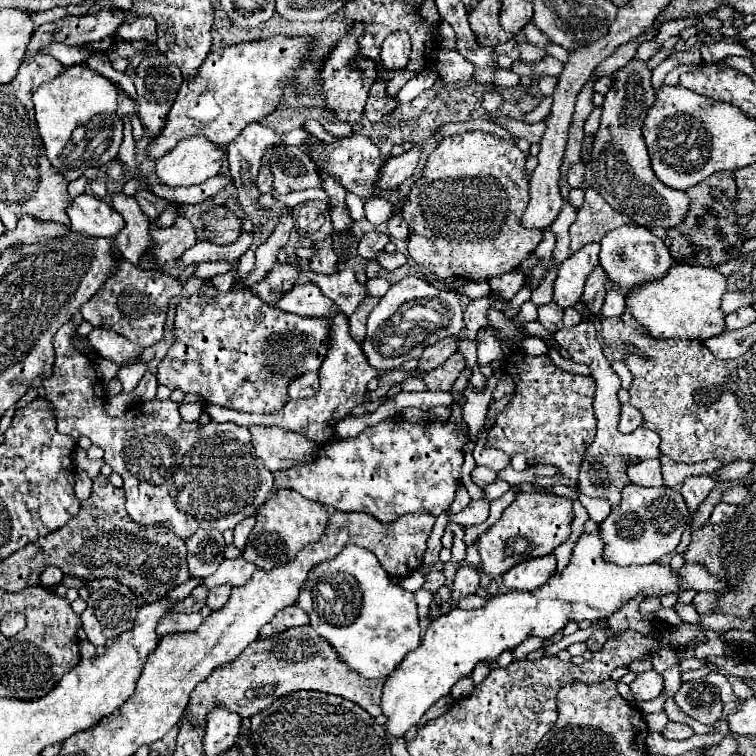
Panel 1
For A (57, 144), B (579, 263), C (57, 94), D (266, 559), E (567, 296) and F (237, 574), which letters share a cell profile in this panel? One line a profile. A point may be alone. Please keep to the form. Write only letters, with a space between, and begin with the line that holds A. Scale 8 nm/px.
A C
B E
D
F

